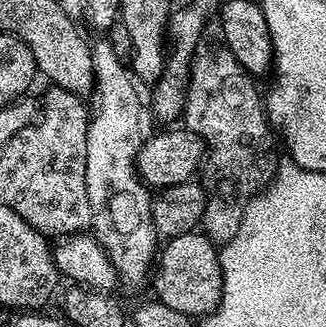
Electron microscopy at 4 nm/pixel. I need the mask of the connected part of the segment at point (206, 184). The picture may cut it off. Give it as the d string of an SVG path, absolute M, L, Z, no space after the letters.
M221 42L199 46L190 62L186 85L186 100L180 116L184 127L196 133L206 144L205 160L200 168L200 182L206 193L206 208L202 213L201 230L215 245L224 245L236 235L246 204L265 189L273 179L280 162L270 140L272 128L264 110L264 99L251 75L242 68L240 61Z

